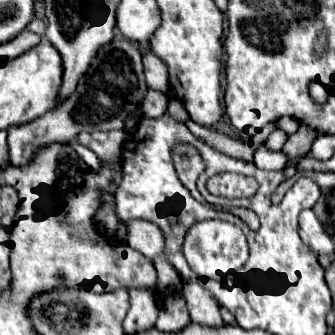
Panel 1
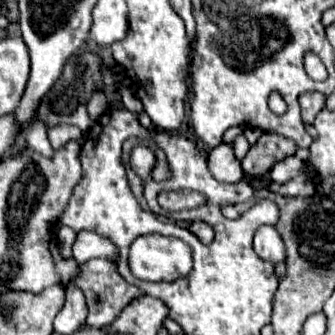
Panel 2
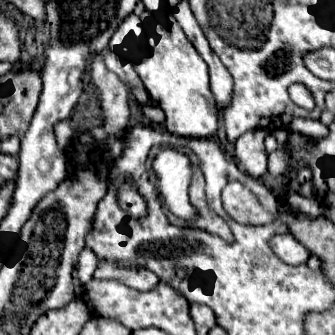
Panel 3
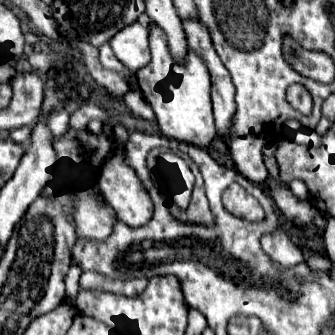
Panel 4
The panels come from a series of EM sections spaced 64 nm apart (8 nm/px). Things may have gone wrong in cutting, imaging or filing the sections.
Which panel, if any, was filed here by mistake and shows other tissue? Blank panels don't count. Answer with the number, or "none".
none

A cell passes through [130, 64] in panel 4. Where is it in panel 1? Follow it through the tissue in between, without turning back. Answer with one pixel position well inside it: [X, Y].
[139, 15]

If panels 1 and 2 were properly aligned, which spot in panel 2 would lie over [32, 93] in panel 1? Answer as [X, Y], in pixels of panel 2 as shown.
[4, 86]

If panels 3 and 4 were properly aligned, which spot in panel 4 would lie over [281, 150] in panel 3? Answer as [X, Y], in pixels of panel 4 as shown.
[279, 159]

